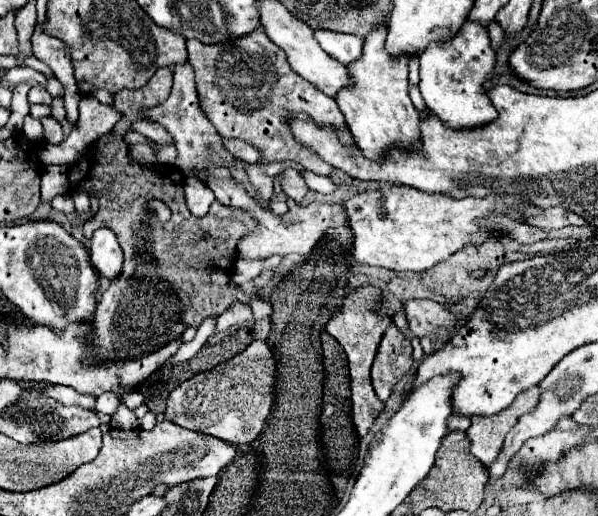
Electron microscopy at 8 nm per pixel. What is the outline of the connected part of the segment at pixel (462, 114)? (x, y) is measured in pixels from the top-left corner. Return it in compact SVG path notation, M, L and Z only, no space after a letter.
M465 21L459 33L439 45L431 43L421 55L421 81L419 91L425 105L449 129L477 129L497 119L497 109L487 97L485 81L495 75L495 51L489 45L489 35L483 25Z

